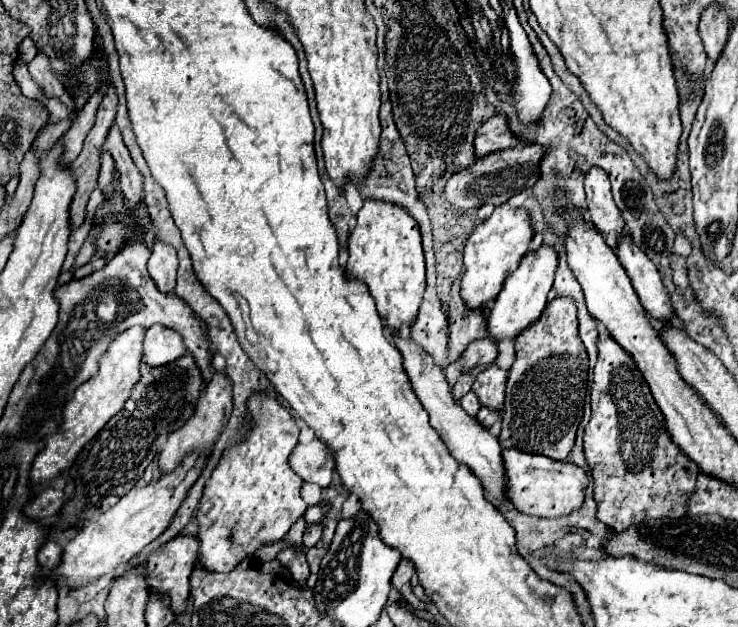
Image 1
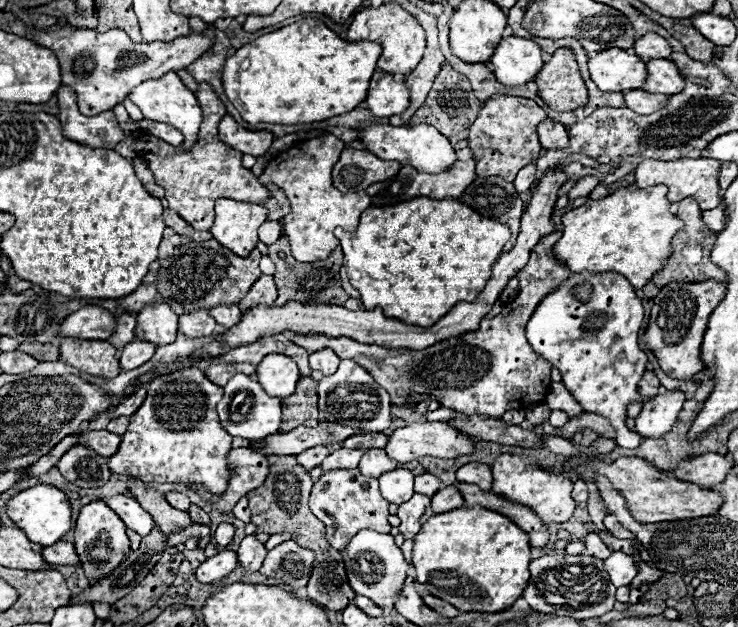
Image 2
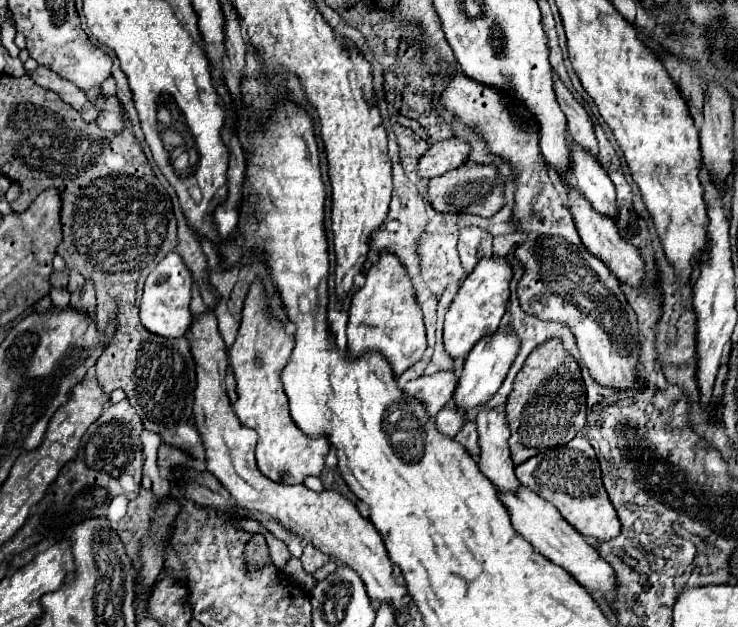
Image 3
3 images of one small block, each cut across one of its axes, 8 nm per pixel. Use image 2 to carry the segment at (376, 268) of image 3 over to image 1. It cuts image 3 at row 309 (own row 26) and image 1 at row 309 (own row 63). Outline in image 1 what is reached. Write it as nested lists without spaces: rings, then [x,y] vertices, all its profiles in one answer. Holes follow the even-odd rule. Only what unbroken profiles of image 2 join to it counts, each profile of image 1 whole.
[[[364,200],[356,228],[348,240],[348,252],[350,260],[346,264],[346,276],[350,280],[366,282],[390,332],[398,334],[402,326],[412,326],[426,290],[424,252],[416,220],[396,204]]]

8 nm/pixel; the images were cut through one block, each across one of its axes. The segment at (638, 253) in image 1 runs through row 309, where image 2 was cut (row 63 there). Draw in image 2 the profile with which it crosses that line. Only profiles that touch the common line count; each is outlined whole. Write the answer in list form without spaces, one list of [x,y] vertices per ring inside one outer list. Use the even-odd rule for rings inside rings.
[[[652,58],[646,62],[648,78],[644,82],[644,90],[660,92],[660,94],[678,94],[684,88],[684,80],[680,78],[678,68],[674,62],[666,58]]]

